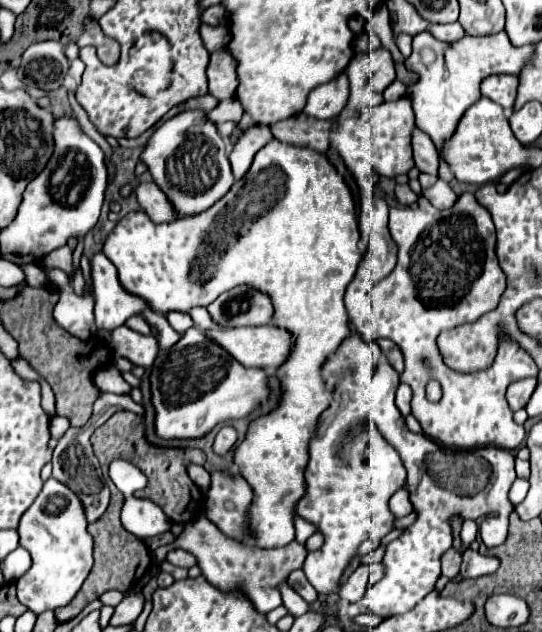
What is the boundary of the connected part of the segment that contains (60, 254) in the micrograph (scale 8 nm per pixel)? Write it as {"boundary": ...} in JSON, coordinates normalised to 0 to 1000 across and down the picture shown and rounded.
{"boundary":[[[125,388],[111,391],[111,394],[100,394],[96,400],[89,400],[77,413],[77,422],[85,426],[114,426],[122,435],[129,435],[137,426],[133,426],[133,397]]]}

